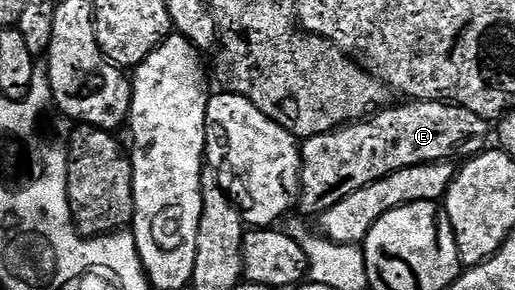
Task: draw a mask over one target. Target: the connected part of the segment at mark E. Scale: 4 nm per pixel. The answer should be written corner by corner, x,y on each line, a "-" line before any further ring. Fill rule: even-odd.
409,100
404,104
408,105
396,105
393,109
382,110
381,113
373,112
372,118
369,116
367,119
354,121
350,125
332,129
328,133
307,138
300,146
298,209
304,213
313,213
313,215
325,213
330,211
330,207
334,207
334,203
342,203
342,199
346,199
346,195
354,195
354,191
362,191
362,187
366,187
394,171
402,171
406,167
425,165
435,161
455,162
456,157
460,157
459,159
475,157
489,144
489,122
474,115
474,111
466,111
461,105
447,101

